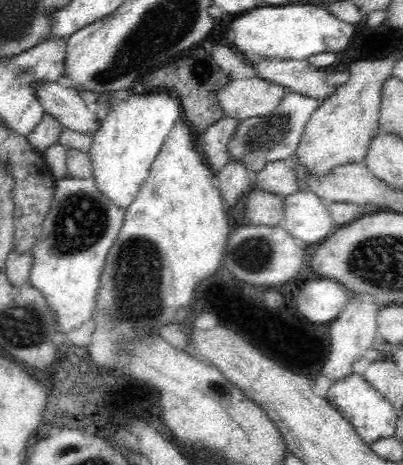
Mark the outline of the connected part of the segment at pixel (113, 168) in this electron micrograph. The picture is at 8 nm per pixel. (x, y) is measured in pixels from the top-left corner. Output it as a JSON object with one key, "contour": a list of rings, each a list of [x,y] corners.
{"contour":[[[137,95],[129,101],[117,101],[113,111],[109,113],[109,119],[101,125],[101,128],[93,137],[93,143],[89,149],[88,156],[92,165],[91,176],[96,181],[98,191],[109,196],[113,204],[117,204],[123,211],[133,203],[135,195],[139,192],[141,185],[147,180],[154,159],[159,156],[169,132],[175,127],[177,119],[182,118],[181,104],[178,98],[171,99],[169,95]]]}

